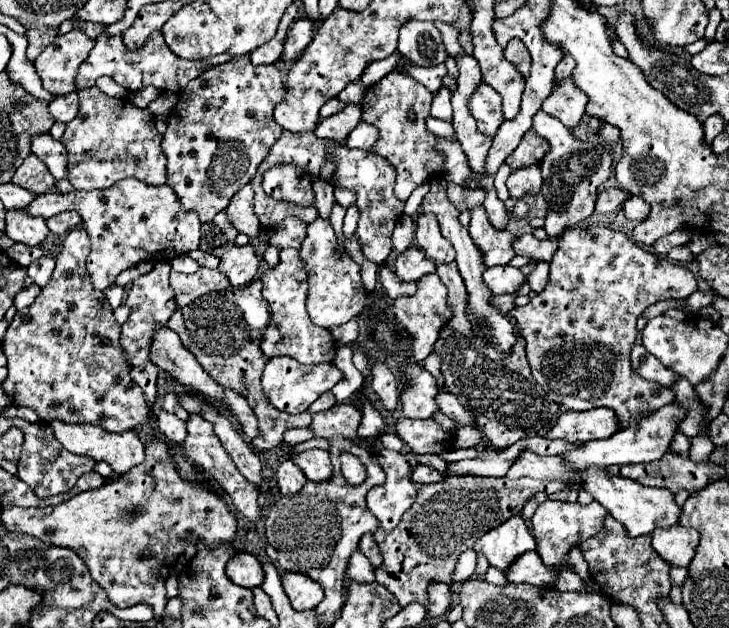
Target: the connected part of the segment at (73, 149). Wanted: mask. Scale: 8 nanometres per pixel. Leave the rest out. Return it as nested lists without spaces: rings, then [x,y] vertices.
[[[97,86],[79,90],[79,114],[67,124],[61,142],[67,148],[67,180],[75,190],[103,190],[115,182],[133,176],[153,186],[167,180],[167,158],[161,152],[163,136],[155,128],[155,118],[149,110],[129,104],[129,100],[109,98]]]

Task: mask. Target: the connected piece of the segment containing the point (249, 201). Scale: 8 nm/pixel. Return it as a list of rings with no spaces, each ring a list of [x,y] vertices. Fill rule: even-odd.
[[[243,186],[229,202],[227,216],[233,222],[233,226],[239,232],[245,232],[247,236],[255,238],[261,234],[261,224],[253,212],[253,190],[251,186]]]

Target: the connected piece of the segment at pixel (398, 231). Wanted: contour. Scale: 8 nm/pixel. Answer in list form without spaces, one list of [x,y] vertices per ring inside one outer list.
[[[401,216],[397,220],[397,226],[393,230],[393,248],[403,254],[411,244],[413,244],[413,232],[415,232],[415,222],[411,216]]]

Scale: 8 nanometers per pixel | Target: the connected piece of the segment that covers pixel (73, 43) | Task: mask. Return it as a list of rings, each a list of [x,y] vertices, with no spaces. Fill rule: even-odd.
[[[67,32],[45,48],[35,60],[35,70],[53,96],[65,96],[75,90],[75,74],[81,62],[89,56],[95,42],[83,32]]]

